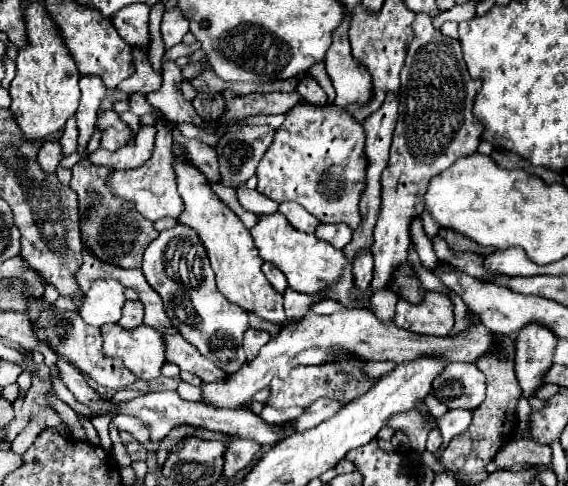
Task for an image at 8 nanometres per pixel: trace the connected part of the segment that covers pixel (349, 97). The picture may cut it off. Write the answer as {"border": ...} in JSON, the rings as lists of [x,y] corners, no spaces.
{"border":[[[348,18],[334,32],[334,42],[326,52],[326,72],[336,90],[334,104],[360,104],[366,106],[372,96],[372,76],[352,58],[348,42]]]}

